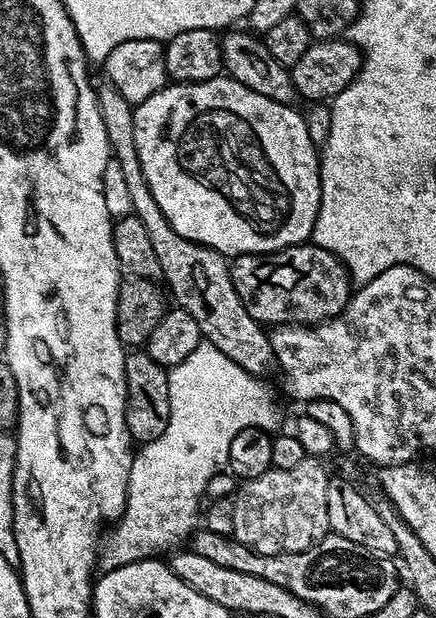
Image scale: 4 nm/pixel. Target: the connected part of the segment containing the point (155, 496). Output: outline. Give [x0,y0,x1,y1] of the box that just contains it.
[97,341,279,572]

